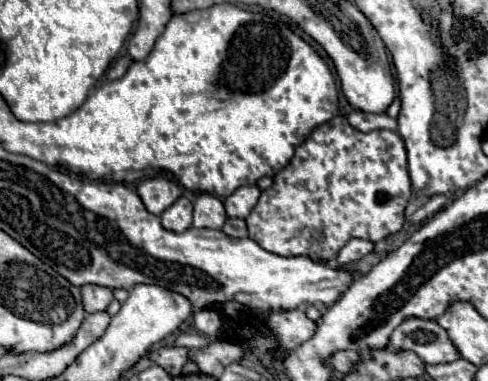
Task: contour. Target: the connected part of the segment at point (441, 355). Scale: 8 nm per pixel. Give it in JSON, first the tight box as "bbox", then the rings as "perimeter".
{"bbox":[388,319,458,363],"perimeter":[[[406,319],[402,321],[394,333],[390,335],[388,349],[410,349],[414,351],[424,363],[450,363],[458,359],[458,349],[450,343],[450,337],[438,321],[432,319]]]}

